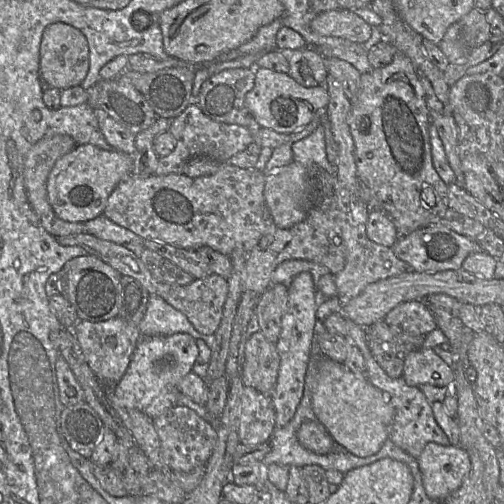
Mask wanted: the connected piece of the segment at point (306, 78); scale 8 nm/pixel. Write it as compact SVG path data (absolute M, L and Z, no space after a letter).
M305 46L301 49L282 51L289 63L288 75L297 83L305 86L325 85L327 69L324 55L315 47Z

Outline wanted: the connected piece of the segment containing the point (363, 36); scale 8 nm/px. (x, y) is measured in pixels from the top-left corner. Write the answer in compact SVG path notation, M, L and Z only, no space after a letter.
M347 9L329 10L318 14L311 29L323 36L333 36L365 44L372 35L372 27L355 12Z

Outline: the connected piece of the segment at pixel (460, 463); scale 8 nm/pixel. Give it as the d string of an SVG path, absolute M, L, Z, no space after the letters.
M428 443L418 464L427 496L439 503L459 489L471 470L467 451L452 444Z

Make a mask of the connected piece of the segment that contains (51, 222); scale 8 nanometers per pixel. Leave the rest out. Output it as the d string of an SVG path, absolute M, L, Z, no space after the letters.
M56 135L44 138L36 143L26 156L24 165L24 183L29 203L38 215L44 229L55 237L84 234L85 223L68 222L60 219L54 212L47 195L47 180L59 158L77 147L77 143L68 135Z

